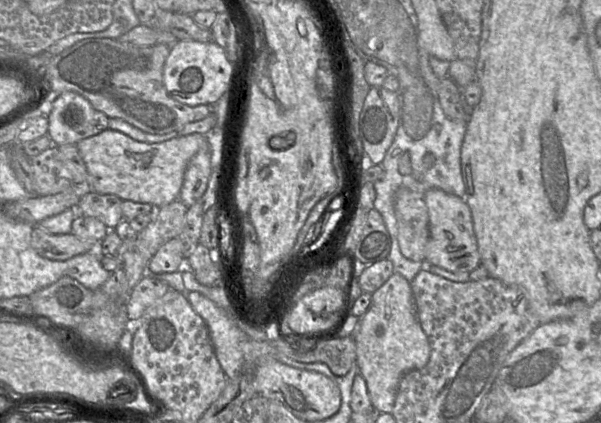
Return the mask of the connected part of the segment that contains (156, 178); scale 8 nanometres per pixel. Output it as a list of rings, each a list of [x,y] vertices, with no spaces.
[[[111,129],[80,140],[76,147],[86,165],[88,189],[99,194],[116,195],[123,201],[148,203],[155,208],[179,198],[189,161],[198,151],[209,151],[207,137],[198,133],[148,144]]]

